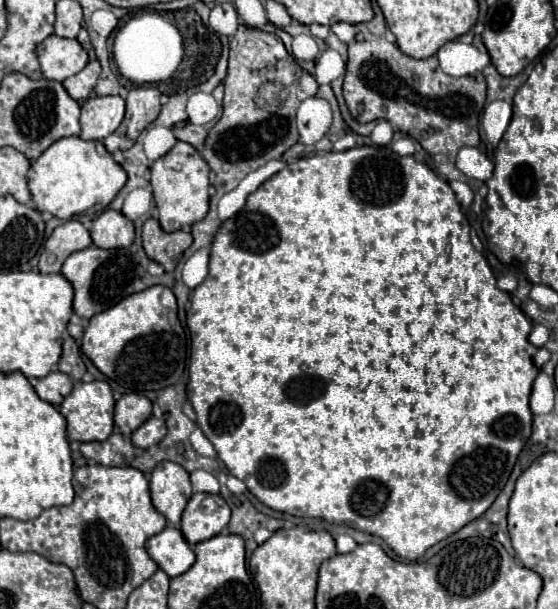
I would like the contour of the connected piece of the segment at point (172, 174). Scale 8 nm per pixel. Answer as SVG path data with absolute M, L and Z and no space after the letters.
M177 141L175 147L151 165L151 187L159 209L159 225L165 233L173 233L185 225L193 225L207 215L209 209L209 165L189 143Z

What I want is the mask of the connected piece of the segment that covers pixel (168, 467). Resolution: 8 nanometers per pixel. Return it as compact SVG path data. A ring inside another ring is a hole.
M163 461L150 474L149 486L155 509L169 523L179 523L181 513L193 495L189 473L179 463Z

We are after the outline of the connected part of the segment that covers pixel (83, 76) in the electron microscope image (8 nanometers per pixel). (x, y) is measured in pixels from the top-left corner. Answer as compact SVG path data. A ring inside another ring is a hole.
M89 61L77 75L65 79L63 87L67 89L67 93L75 101L85 101L91 95L93 87L95 87L95 83L99 79L99 73L101 73L101 65L97 61Z

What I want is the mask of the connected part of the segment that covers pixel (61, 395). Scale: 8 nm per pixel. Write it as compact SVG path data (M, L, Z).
M53 371L53 373L37 379L37 383L35 383L37 395L43 401L47 401L47 403L51 403L55 407L59 407L63 403L63 399L71 393L71 389L73 389L71 377L61 373L61 371Z

